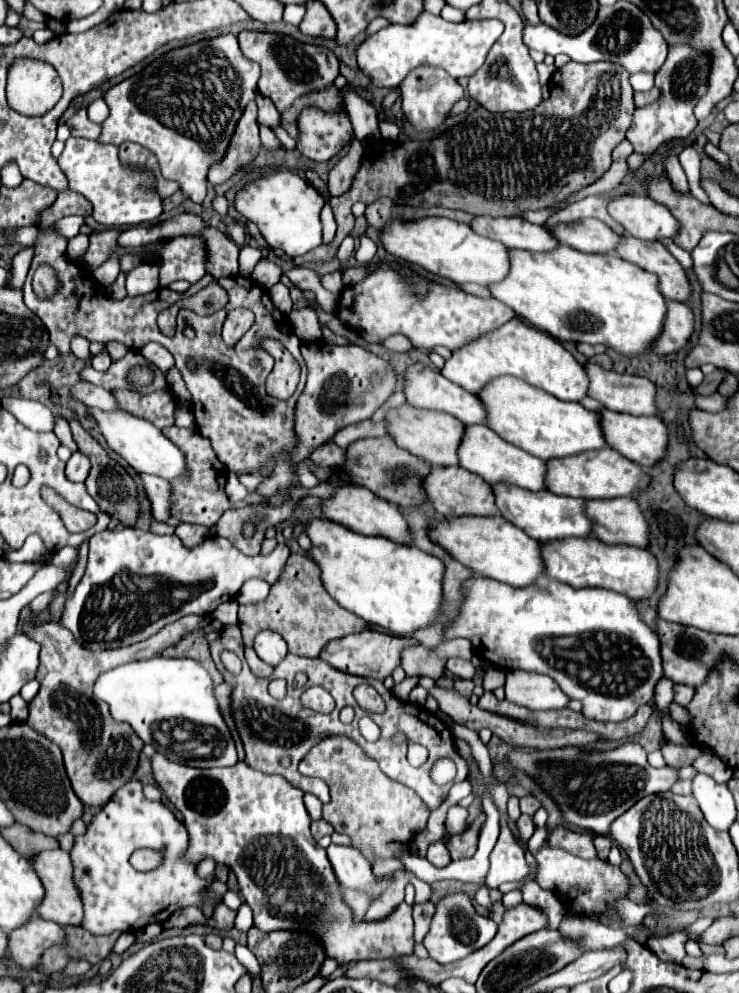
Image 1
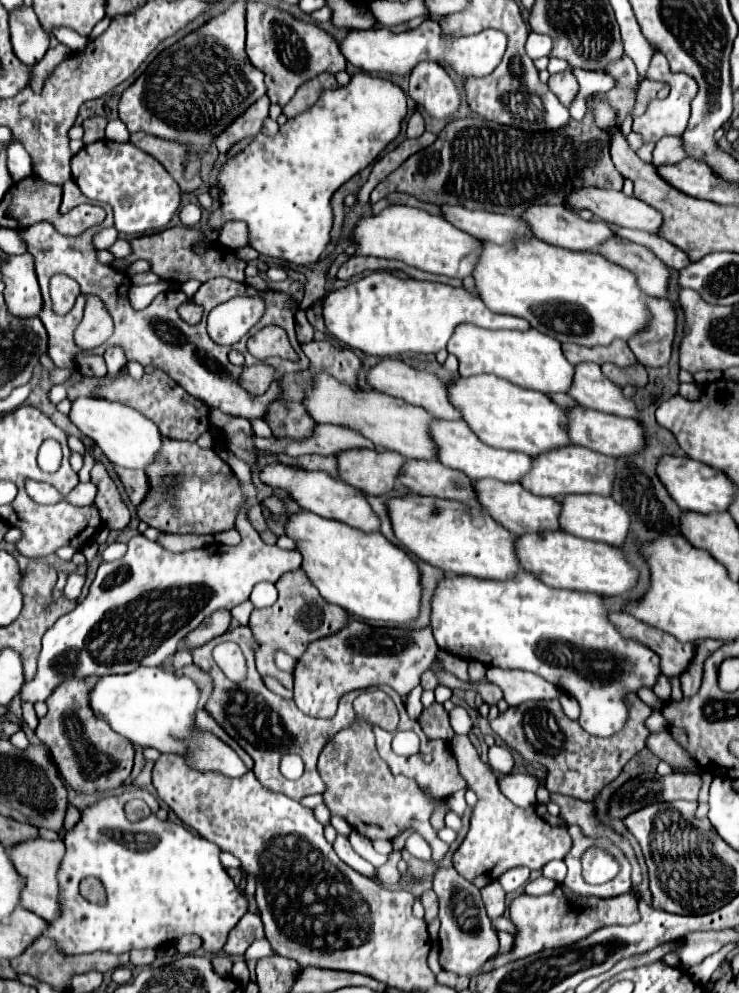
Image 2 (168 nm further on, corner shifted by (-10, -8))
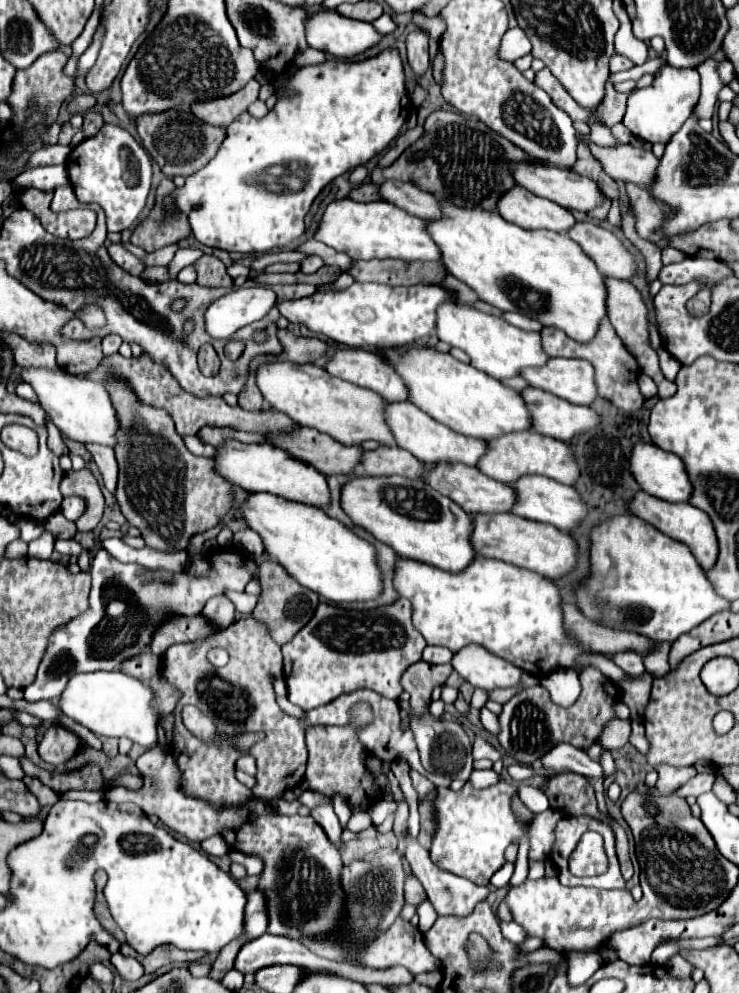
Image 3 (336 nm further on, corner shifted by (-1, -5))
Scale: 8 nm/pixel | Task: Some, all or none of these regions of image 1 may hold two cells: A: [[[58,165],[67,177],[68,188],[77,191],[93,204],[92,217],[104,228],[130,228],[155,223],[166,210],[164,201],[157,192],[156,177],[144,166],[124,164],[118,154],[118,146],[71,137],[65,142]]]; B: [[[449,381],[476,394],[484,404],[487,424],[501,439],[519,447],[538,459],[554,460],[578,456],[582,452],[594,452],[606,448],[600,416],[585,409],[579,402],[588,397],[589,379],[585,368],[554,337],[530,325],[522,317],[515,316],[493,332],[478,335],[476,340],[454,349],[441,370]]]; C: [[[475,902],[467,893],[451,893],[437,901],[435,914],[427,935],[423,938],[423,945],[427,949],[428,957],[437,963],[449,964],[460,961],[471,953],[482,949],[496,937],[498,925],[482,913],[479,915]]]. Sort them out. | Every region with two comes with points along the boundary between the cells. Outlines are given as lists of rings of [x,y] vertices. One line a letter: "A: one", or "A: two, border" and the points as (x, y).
A: one
B: two, border (475, 393), (494, 376), (514, 375), (552, 394), (558, 399), (578, 402)
C: one

